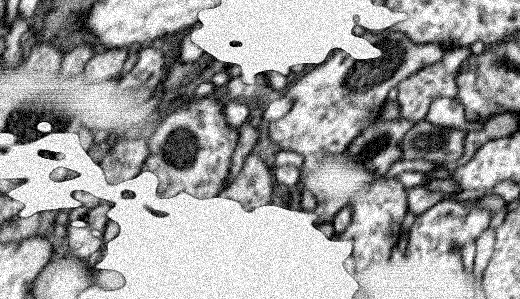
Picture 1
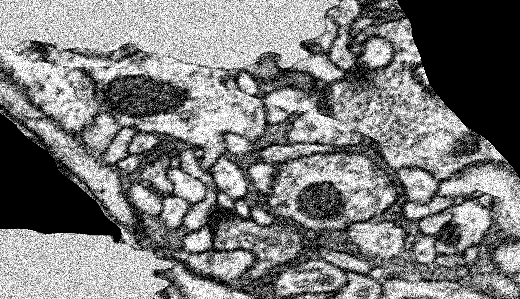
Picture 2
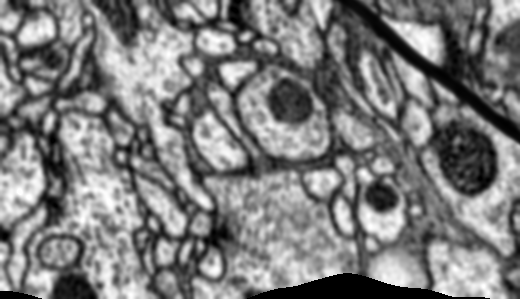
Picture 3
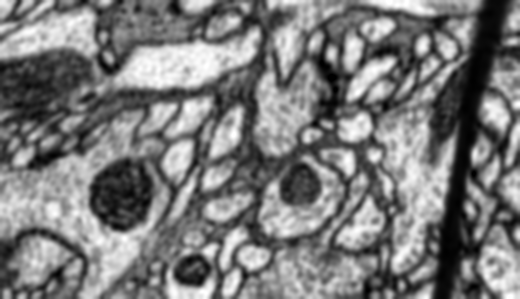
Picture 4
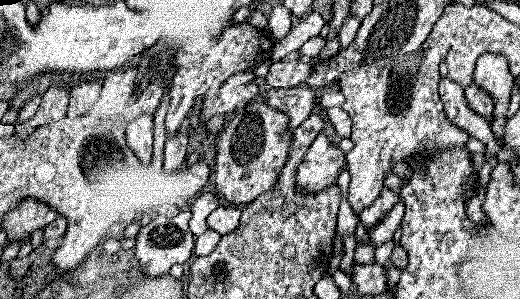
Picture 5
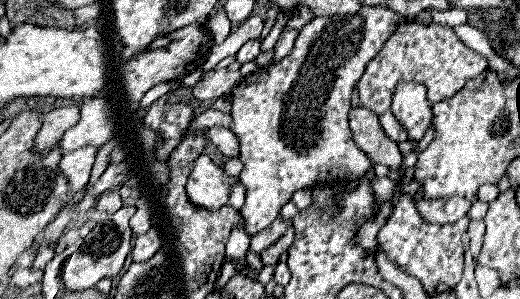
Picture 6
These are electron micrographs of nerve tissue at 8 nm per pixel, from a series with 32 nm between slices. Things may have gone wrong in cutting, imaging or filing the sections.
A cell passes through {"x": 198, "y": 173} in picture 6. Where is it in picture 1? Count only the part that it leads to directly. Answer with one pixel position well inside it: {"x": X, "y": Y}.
{"x": 248, "y": 199}

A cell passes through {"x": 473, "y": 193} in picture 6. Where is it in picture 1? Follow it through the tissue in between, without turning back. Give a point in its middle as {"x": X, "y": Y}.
{"x": 517, "y": 158}

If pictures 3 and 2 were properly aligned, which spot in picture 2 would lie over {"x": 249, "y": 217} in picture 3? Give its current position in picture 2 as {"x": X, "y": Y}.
{"x": 361, "y": 107}

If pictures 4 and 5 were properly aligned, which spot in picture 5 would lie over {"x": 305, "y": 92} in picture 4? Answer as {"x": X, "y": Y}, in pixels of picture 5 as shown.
{"x": 238, "y": 48}

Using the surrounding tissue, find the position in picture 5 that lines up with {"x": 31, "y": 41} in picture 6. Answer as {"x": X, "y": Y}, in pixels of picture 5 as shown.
{"x": 58, "y": 17}

